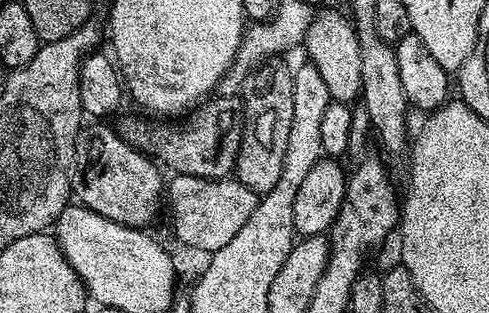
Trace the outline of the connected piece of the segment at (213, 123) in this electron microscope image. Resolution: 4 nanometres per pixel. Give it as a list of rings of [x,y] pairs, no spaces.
[[[211,96],[193,114],[195,117],[191,125],[163,123],[146,115],[138,115],[142,117],[119,116],[116,128],[119,135],[133,149],[157,159],[167,170],[174,169],[170,171],[175,174],[183,173],[210,180],[229,178],[235,172],[238,163],[244,134],[248,129],[248,118],[244,112],[243,102],[239,98],[237,101],[234,97],[218,96]]]

